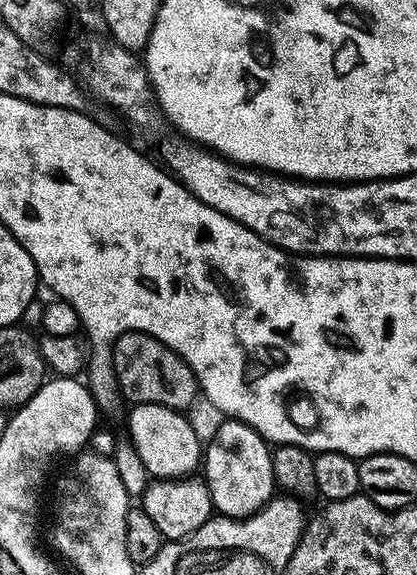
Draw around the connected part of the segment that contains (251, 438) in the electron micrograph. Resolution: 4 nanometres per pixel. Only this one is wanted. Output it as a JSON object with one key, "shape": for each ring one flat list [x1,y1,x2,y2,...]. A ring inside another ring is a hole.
{"shape":[[222,420,214,430,214,439,204,446,204,481,219,515,247,518,261,510,276,494,272,472,272,446,248,424]]}

